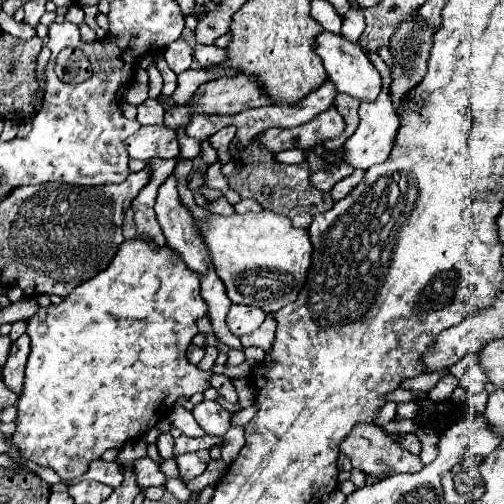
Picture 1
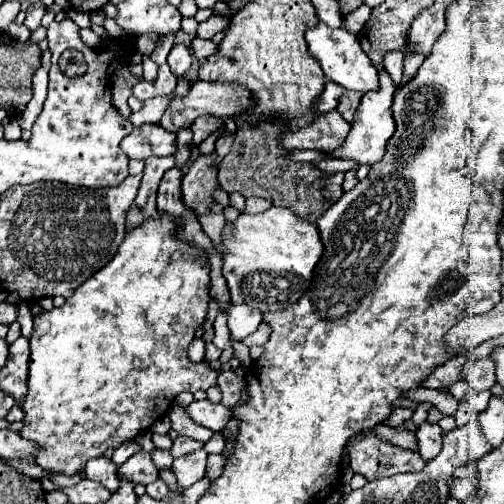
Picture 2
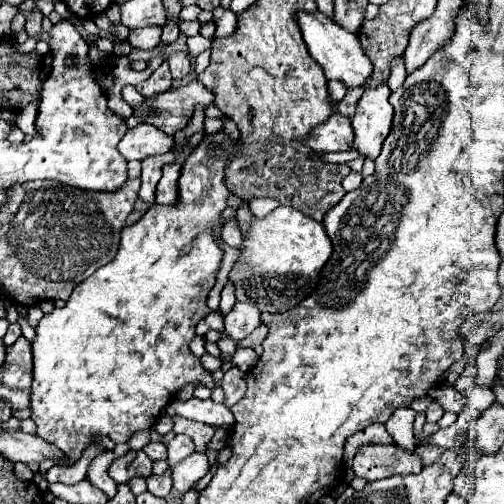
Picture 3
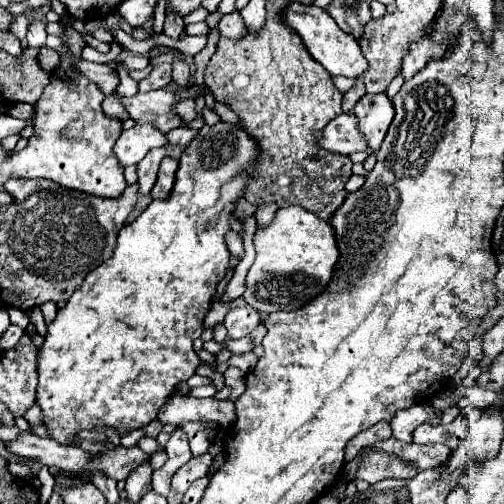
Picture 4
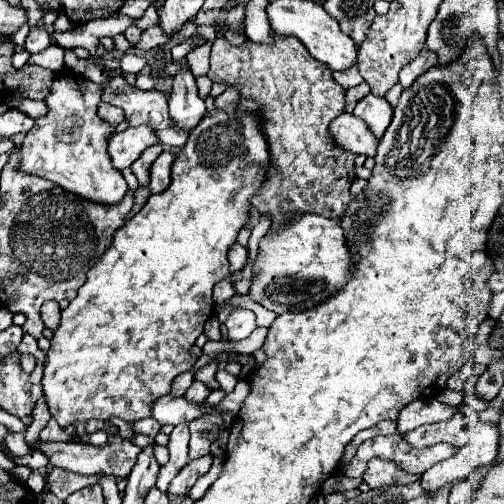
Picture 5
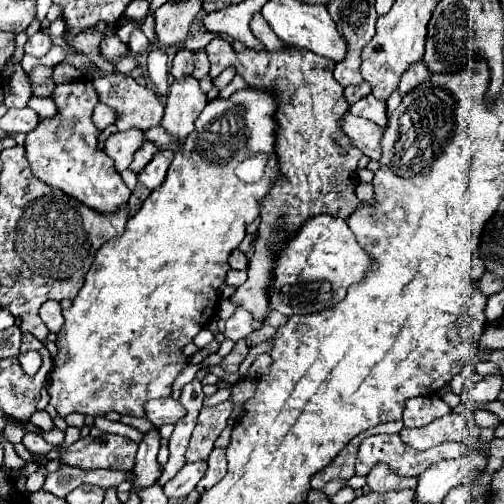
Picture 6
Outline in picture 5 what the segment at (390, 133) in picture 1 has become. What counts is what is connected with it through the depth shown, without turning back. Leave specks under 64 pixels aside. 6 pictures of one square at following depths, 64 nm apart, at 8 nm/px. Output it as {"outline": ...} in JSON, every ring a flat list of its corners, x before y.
{"outline":[[374,94,364,96,354,108,354,114,366,122,366,126,376,136,376,140,380,140,384,136,388,124,392,122,392,112,394,112,394,108,388,104,388,100,378,98]]}

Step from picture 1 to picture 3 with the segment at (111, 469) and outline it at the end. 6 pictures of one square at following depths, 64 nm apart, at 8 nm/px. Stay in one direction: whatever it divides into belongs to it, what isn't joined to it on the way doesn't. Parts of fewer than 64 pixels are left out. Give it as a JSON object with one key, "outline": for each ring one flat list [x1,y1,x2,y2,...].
{"outline":[[102,452,88,466,88,480,96,488,104,490,104,494,108,498,112,498,116,494,116,488,118,488,118,484,108,476,108,468,110,468,112,462,114,462,114,454,112,452]]}

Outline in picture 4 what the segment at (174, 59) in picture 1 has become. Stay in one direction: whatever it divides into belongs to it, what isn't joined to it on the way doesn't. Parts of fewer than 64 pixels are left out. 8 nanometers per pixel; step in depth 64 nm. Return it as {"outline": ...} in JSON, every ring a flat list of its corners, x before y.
{"outline":[[174,60,172,62,172,82,184,88,188,86,188,78,190,78,190,66,184,60]]}

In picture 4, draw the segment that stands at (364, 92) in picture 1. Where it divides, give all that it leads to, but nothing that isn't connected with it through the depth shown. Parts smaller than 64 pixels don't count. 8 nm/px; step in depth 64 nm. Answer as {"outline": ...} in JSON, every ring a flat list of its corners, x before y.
{"outline":[[290,4,284,12,284,22,300,34,300,38,302,38,304,46,308,48,308,52,312,54,312,58,316,62,320,62,330,76,360,78,364,74,364,70,368,68,368,60,364,58,358,40,354,36,342,32,340,28,336,28,336,22,332,20,332,16,328,16,326,10,322,10,318,6]]}

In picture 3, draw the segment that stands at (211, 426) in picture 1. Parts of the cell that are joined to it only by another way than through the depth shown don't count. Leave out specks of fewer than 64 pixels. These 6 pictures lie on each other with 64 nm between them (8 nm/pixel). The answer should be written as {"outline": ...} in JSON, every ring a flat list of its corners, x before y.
{"outline":[[174,398,168,408,164,410,166,416,182,416,188,420,196,420,202,424,210,424,214,428,230,428,234,424,234,416,230,412,230,408,226,408,224,404,216,404,212,400,198,400,192,398,188,402,182,402,178,398]]}

